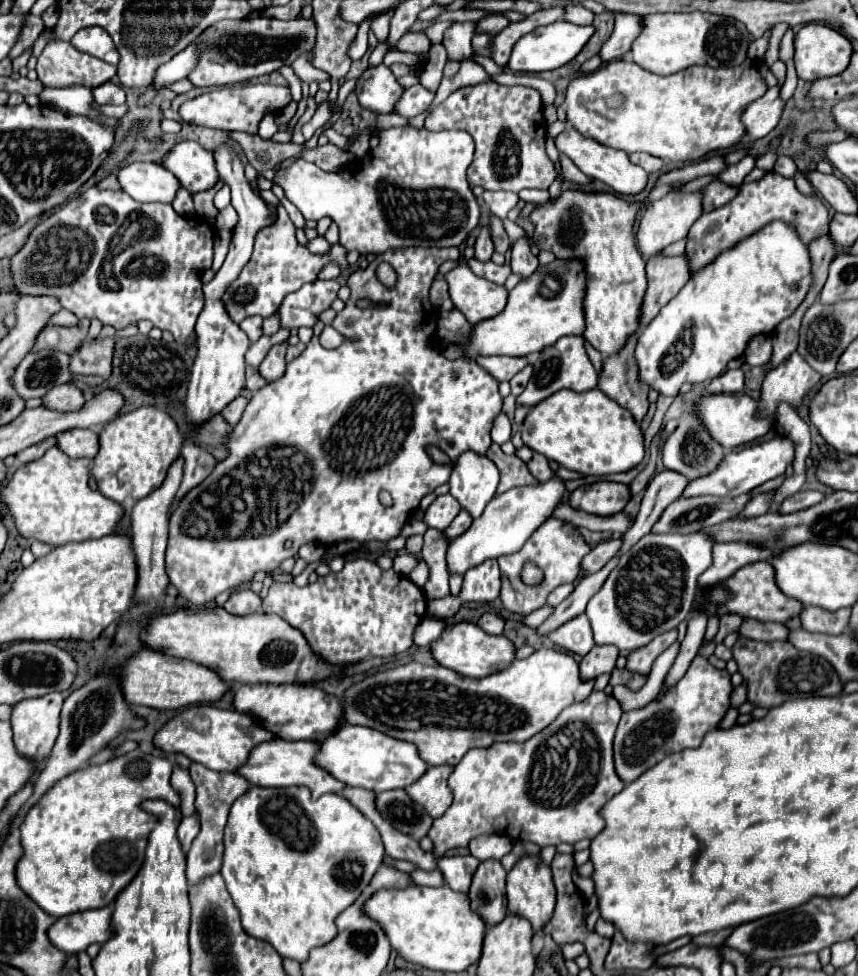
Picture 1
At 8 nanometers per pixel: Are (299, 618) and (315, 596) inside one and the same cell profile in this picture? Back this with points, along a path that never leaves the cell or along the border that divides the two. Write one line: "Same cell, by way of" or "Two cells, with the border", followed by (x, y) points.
Same cell, by way of (304, 603)

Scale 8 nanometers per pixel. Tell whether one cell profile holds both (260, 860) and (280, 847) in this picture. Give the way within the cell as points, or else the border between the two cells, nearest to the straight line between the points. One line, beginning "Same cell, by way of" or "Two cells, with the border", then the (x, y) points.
Same cell, by way of (269, 858)

